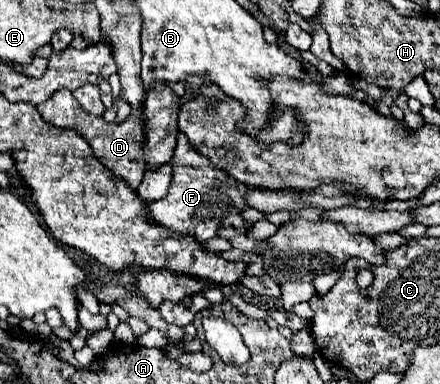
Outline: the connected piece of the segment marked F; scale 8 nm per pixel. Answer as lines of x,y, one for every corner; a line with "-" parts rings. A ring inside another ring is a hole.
185,134
177,136
177,148
171,158
171,166
173,166
173,182
169,194
163,200
151,202
149,206
155,222
181,234
193,234
195,238
199,238
199,242
205,242
217,236
225,216
233,212
241,212
247,206
245,194
251,188
241,182
235,182
223,170
211,166
211,162
199,152
187,150

